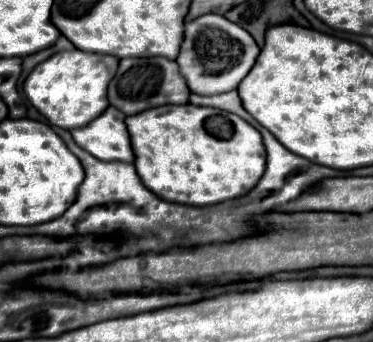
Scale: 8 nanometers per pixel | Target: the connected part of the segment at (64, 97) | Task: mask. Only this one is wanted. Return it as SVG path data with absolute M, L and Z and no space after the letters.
M68 50L50 56L40 62L24 82L24 94L32 102L32 106L48 118L52 126L60 128L78 128L90 124L90 120L98 118L106 108L106 88L114 78L118 68L118 58L106 54L92 54L82 50Z

